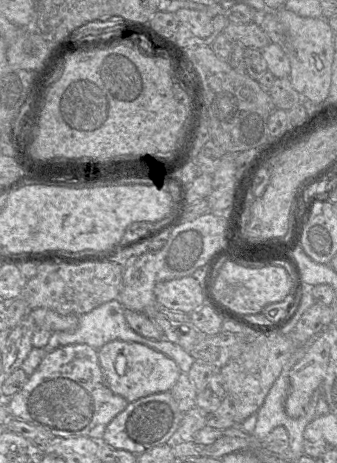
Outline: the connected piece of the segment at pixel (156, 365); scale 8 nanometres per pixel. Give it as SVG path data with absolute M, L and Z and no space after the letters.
M114 340L103 345L97 353L107 386L128 402L150 394L170 391L181 375L174 360L140 343Z

